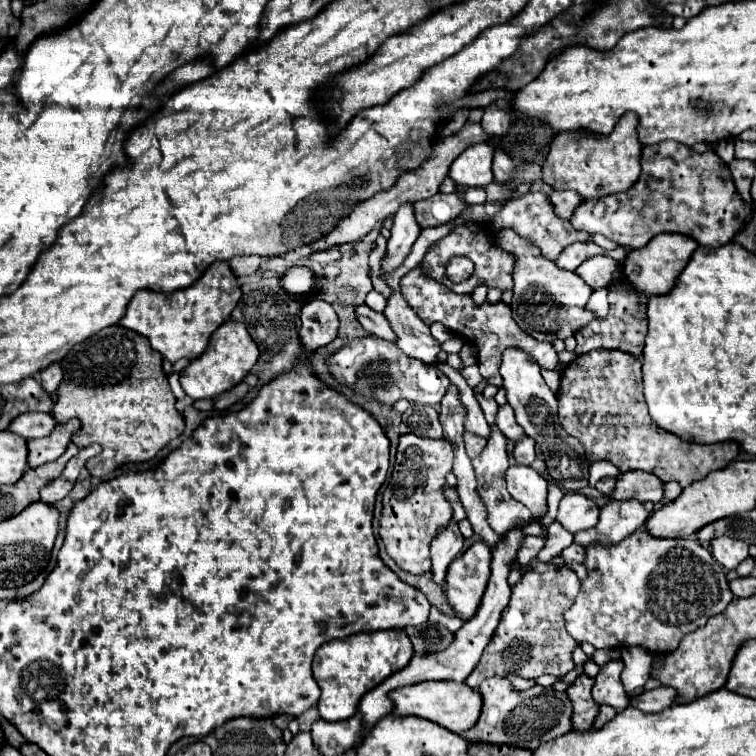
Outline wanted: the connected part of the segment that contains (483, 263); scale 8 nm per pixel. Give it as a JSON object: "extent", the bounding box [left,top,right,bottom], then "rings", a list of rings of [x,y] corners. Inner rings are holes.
{"extent":[420,222,514,294],"rings":[[[464,222],[460,226],[456,226],[448,236],[436,240],[428,252],[424,254],[424,260],[420,264],[422,272],[434,280],[442,280],[444,284],[448,284],[456,294],[472,294],[476,286],[484,284],[488,288],[498,288],[500,292],[504,290],[512,290],[512,270],[514,270],[514,256],[510,256],[508,252],[504,252],[498,244],[496,244],[496,238],[490,236],[490,230],[482,224],[476,224],[476,222]],[[452,256],[466,256],[474,262],[474,274],[466,280],[466,282],[460,282],[460,284],[452,284],[444,278],[444,266],[448,264],[448,260]]]}

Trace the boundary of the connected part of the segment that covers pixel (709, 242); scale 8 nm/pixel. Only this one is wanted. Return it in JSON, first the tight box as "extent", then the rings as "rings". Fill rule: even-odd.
{"extent":[570,140,752,248],"rings":[[[664,140],[652,146],[642,148],[642,174],[638,182],[620,194],[610,194],[598,200],[584,200],[572,214],[570,224],[588,234],[604,234],[606,238],[614,240],[620,246],[628,248],[644,248],[656,234],[662,232],[680,232],[694,238],[702,246],[720,248],[730,244],[734,236],[744,228],[746,218],[752,214],[752,204],[746,204],[738,194],[728,166],[714,154],[712,150],[698,154],[696,150],[678,144],[674,140]]]}

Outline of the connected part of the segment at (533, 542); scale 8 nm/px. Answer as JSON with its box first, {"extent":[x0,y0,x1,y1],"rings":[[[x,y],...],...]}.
{"extent":[516,536,544,564],"rings":[[[524,536],[524,540],[520,542],[516,560],[520,560],[520,564],[528,564],[530,560],[536,558],[536,554],[538,554],[542,548],[544,548],[544,538],[538,538],[538,536]]]}

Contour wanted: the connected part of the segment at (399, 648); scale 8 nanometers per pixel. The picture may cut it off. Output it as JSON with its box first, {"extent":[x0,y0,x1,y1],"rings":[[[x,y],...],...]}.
{"extent":[312,628,414,722],"rings":[[[400,628],[390,630],[376,630],[376,632],[358,632],[348,636],[346,640],[330,640],[324,642],[314,656],[312,672],[314,678],[322,690],[322,696],[318,700],[320,718],[328,722],[346,720],[356,714],[356,706],[360,698],[376,688],[380,682],[384,682],[390,674],[404,668],[414,650],[410,644],[410,638]]]}

